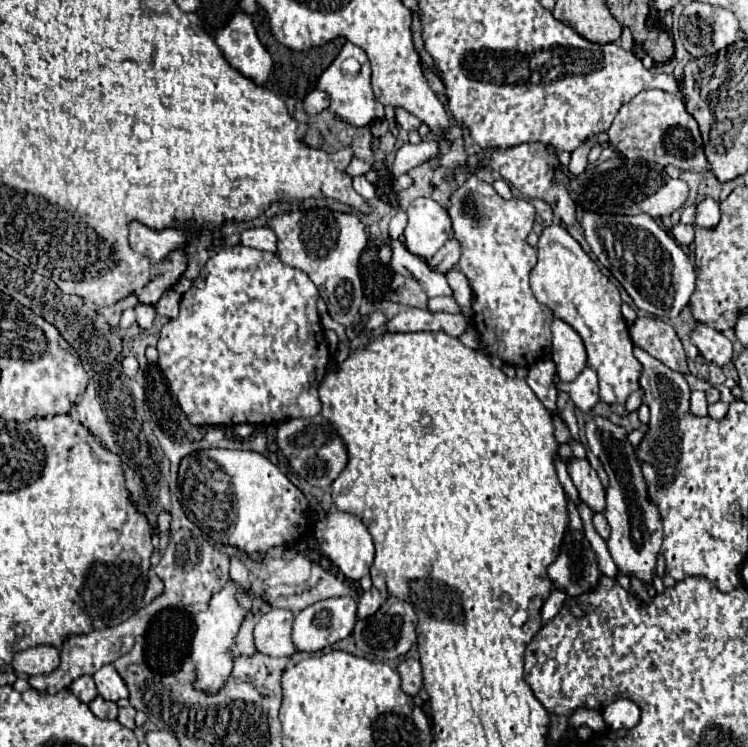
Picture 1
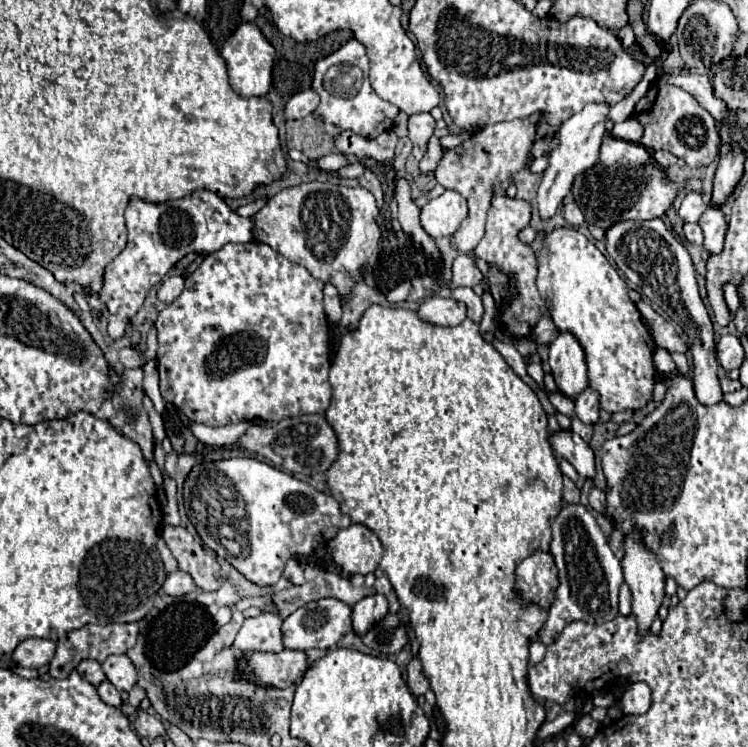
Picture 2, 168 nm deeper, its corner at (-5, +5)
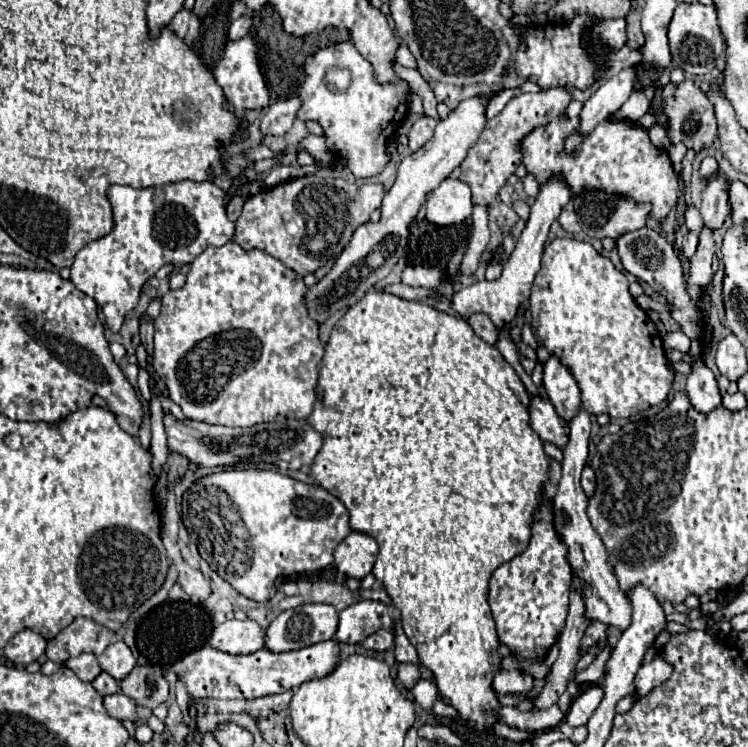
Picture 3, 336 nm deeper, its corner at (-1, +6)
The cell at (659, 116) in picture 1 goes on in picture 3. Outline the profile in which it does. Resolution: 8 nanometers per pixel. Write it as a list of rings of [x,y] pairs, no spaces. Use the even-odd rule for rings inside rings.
[[[683,80],[681,84],[673,84],[673,82],[665,84],[663,92],[661,92],[661,104],[663,104],[663,114],[667,118],[667,136],[669,136],[671,144],[683,142],[687,146],[687,150],[693,150],[693,152],[711,148],[711,144],[717,136],[713,106],[709,104],[705,92],[699,86],[695,86],[695,82]]]

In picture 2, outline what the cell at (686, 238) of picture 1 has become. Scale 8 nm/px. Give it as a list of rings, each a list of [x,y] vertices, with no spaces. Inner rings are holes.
[[[685,223],[683,231],[685,231],[685,235],[687,235],[687,241],[689,241],[689,243],[703,245],[703,233],[701,233],[701,227],[699,227],[697,223]]]

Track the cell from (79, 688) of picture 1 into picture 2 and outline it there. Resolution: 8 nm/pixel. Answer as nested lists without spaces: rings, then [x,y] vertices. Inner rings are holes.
[[[93,659],[81,661],[81,665],[77,665],[77,671],[79,671],[91,685],[95,685],[95,687],[105,679],[105,673],[103,673],[101,665],[99,665],[97,661],[93,661]]]

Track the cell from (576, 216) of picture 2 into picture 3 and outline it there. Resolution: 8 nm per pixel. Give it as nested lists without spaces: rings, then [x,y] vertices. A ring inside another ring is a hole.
[[[567,208],[561,210],[559,224],[561,224],[567,232],[579,232],[579,230],[581,230],[581,226],[579,226],[579,222],[577,222],[577,214],[575,214],[573,210],[567,210]]]

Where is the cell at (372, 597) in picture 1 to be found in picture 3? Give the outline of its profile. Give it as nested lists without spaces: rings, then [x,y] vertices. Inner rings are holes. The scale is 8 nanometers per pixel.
[[[359,600],[339,612],[337,640],[343,644],[363,642],[377,628],[393,628],[393,620],[383,602]]]

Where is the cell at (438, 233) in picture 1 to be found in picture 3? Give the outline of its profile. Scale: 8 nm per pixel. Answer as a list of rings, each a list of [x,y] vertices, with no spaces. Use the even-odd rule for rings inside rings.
[[[445,178],[427,200],[427,222],[435,226],[461,224],[471,216],[471,190],[459,180]]]

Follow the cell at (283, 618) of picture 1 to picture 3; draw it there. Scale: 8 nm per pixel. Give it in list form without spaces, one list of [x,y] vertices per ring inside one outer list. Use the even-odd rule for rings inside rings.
[[[227,620],[217,626],[211,636],[211,646],[229,654],[249,654],[265,646],[265,630],[255,620]]]

